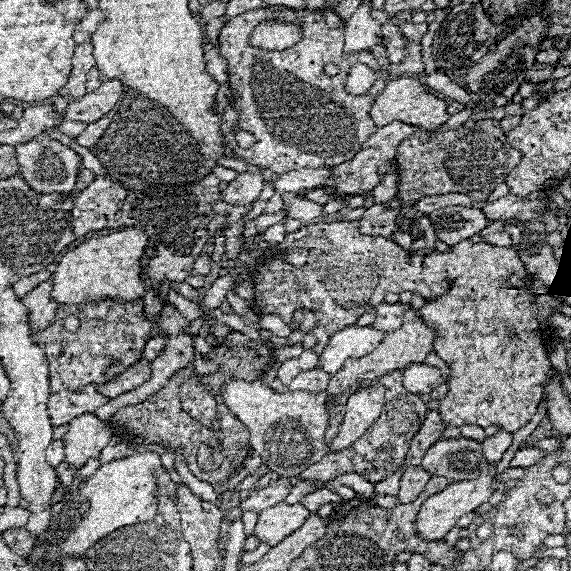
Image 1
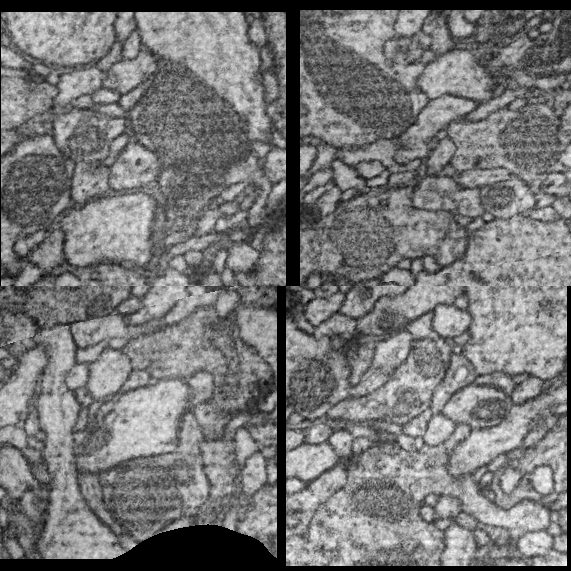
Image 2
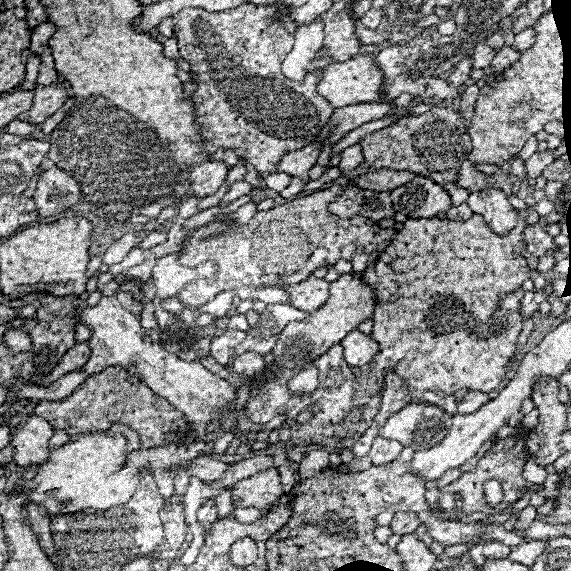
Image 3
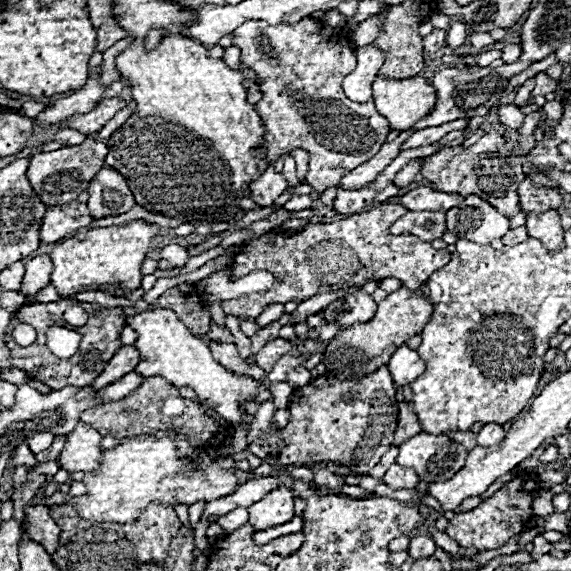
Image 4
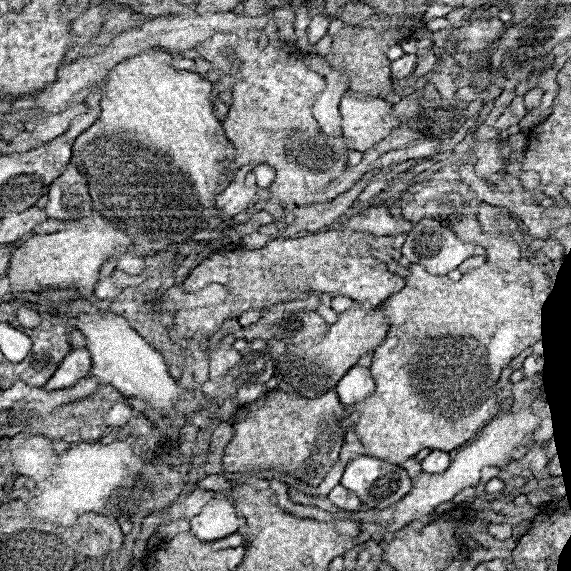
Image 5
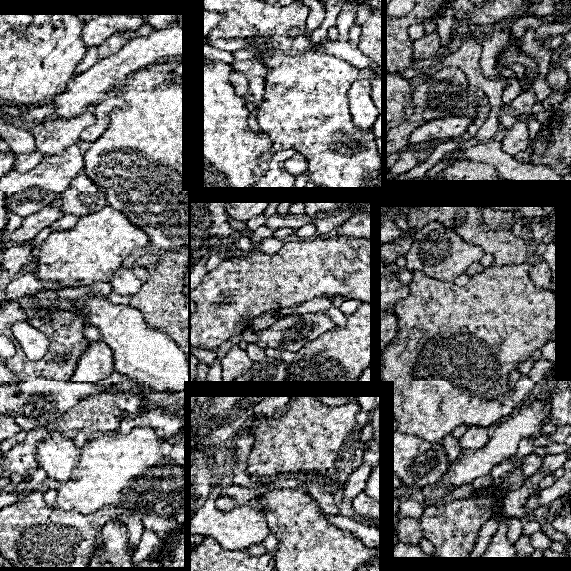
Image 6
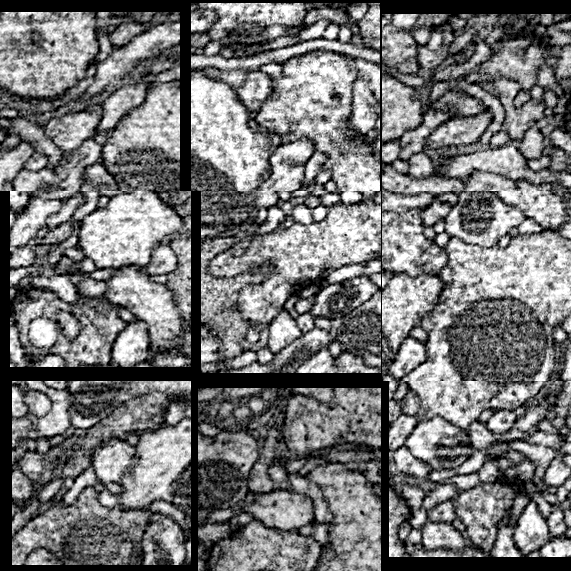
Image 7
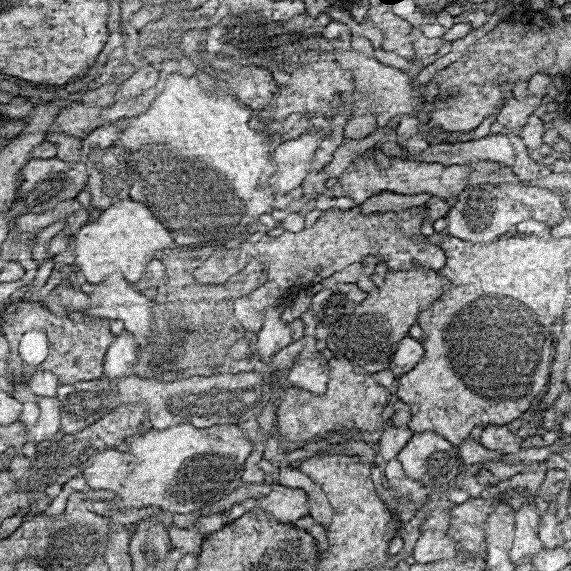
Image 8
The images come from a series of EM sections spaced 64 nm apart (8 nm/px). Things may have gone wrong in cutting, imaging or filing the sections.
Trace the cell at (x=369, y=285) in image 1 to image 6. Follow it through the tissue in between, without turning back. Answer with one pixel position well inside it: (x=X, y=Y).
(x=356, y=269)

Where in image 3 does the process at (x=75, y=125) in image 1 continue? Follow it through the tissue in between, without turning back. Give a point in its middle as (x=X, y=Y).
(x=18, y=128)

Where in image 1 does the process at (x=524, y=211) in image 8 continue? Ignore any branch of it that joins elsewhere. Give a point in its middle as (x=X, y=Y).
(x=452, y=224)

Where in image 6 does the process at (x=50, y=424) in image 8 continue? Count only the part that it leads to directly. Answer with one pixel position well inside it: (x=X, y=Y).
(x=4, y=428)

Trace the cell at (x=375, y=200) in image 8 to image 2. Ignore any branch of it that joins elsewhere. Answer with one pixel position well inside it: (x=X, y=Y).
(x=473, y=178)

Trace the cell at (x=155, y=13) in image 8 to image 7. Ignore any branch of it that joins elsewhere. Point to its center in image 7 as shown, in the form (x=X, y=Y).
(x=126, y=34)

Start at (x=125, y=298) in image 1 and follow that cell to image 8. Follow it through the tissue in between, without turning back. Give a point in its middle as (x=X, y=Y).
(x=126, y=238)

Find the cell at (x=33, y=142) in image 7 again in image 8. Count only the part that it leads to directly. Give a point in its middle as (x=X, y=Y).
(x=69, y=148)

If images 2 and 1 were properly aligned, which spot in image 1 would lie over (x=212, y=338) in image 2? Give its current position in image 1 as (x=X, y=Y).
(x=190, y=405)

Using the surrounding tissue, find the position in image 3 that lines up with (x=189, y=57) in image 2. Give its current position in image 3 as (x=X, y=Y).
(x=105, y=80)

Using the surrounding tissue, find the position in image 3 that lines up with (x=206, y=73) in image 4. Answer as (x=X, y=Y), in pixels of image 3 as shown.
(x=144, y=63)

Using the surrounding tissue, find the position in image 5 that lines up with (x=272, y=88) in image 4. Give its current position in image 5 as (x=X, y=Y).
(x=238, y=103)

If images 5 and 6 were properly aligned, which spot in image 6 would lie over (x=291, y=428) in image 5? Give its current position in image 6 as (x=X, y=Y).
(x=314, y=436)

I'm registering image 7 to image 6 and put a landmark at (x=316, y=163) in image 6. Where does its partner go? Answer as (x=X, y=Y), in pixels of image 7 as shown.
(x=320, y=158)

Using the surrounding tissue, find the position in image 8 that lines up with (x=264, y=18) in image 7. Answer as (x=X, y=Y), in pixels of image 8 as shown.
(x=265, y=16)

